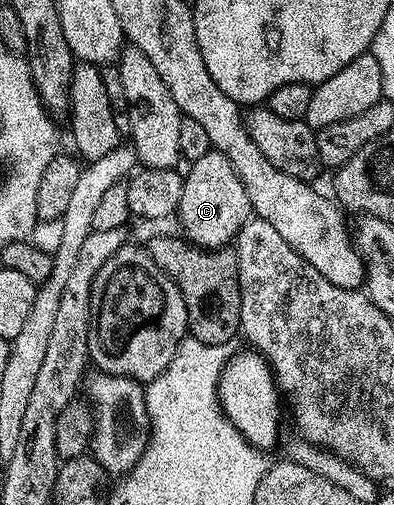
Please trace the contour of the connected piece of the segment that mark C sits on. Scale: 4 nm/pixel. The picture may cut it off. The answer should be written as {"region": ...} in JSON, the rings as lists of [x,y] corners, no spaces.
{"region":[[[212,150],[205,157],[197,157],[183,175],[183,192],[177,220],[183,226],[182,234],[196,247],[214,249],[228,246],[242,227],[253,218],[249,193],[235,172],[235,166],[221,151]]]}

